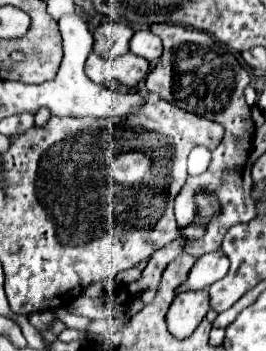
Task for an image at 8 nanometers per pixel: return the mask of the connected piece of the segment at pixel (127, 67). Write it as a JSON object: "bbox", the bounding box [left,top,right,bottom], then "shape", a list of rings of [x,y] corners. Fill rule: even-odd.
{"bbox":[111,52,149,88],"shape":[[[131,52],[113,60],[111,66],[113,66],[113,80],[127,88],[137,86],[149,72],[149,62],[145,62],[143,58],[135,56]]]}

